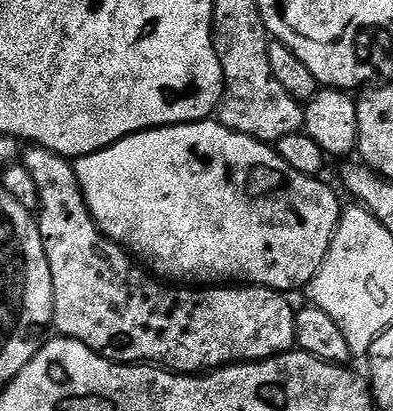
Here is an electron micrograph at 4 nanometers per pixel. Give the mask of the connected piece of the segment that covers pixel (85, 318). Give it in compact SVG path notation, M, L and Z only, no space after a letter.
M30 145L21 152L20 162L24 165L24 169L28 169L28 173L32 173L32 181L36 181L36 189L38 190L36 218L40 237L44 241L44 253L48 257L48 269L52 269L52 293L54 294L52 327L59 336L80 341L84 345L88 345L88 349L92 349L98 355L103 355L106 359L111 359L113 363L161 365L175 373L209 373L220 367L228 367L231 363L259 363L261 359L271 359L274 355L283 355L295 346L296 321L294 316L296 307L286 300L289 298L283 292L274 291L271 287L255 287L253 285L206 285L201 289L195 289L190 285L171 285L169 282L159 281L145 266L135 262L126 248L112 242L99 231L98 224L95 223L82 196L82 190L74 172L74 163L71 160L57 155L55 151Z

